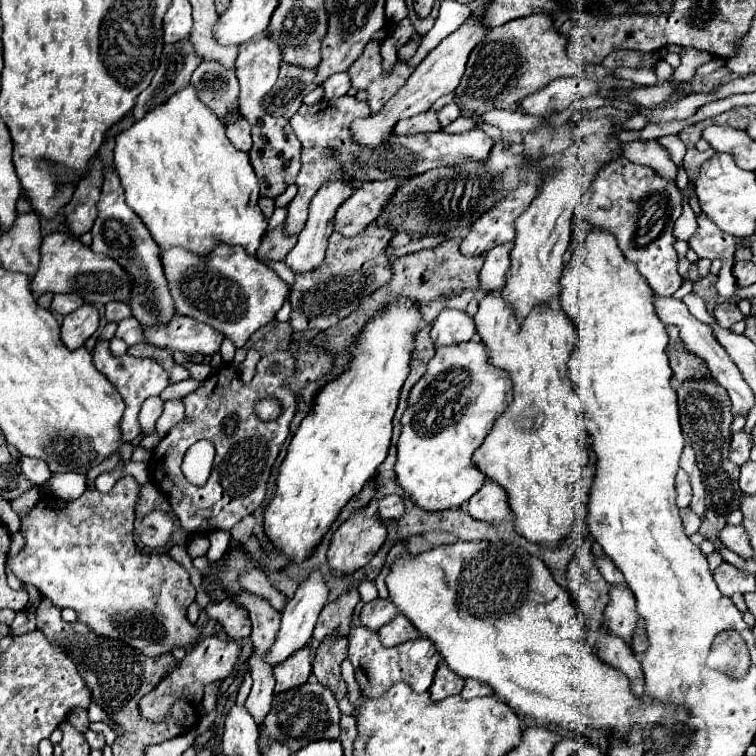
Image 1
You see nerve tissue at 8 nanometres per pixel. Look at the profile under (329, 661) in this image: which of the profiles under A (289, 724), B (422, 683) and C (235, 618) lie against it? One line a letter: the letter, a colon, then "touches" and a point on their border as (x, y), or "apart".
A: touches (326, 687)
B: touches (347, 647)
C: apart

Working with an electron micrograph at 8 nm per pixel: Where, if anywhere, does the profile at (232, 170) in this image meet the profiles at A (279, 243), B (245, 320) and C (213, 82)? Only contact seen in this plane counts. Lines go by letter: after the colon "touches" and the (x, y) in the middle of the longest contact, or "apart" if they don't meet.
A: touches (260, 244)
B: touches (212, 250)
C: touches (206, 105)

